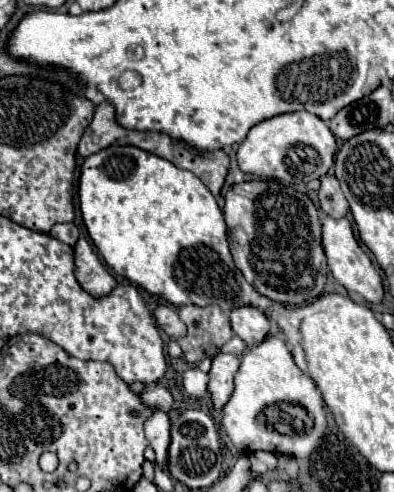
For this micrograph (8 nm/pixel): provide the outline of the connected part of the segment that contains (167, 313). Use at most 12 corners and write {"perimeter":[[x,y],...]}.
{"perimeter":[[157,306],[155,316],[169,338],[185,336],[187,328],[175,308]]}

